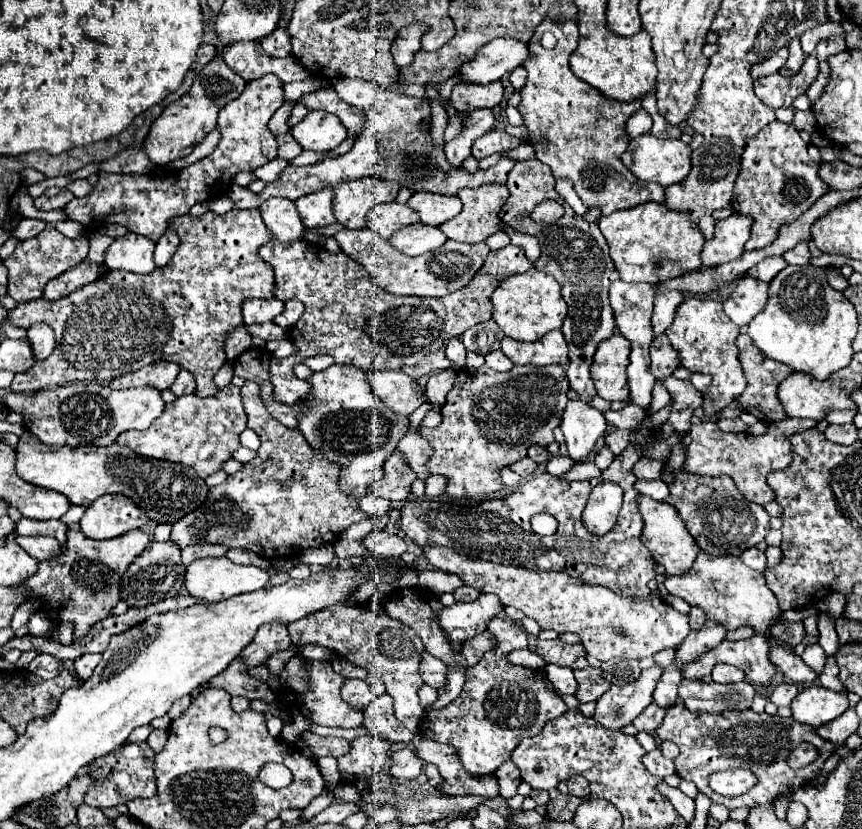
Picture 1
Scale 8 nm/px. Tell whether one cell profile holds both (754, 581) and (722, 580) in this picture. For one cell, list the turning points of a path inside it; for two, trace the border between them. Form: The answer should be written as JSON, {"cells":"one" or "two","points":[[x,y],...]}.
{"cells":"one","points":[[738,576]]}

